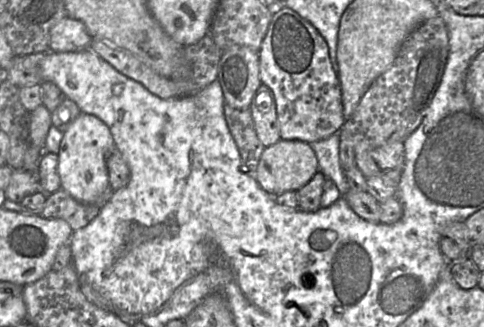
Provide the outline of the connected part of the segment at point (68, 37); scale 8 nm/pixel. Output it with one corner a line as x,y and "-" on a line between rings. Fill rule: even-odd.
65,17
57,22
49,35
49,49
52,52
82,51
89,48
93,41
84,23
71,17

